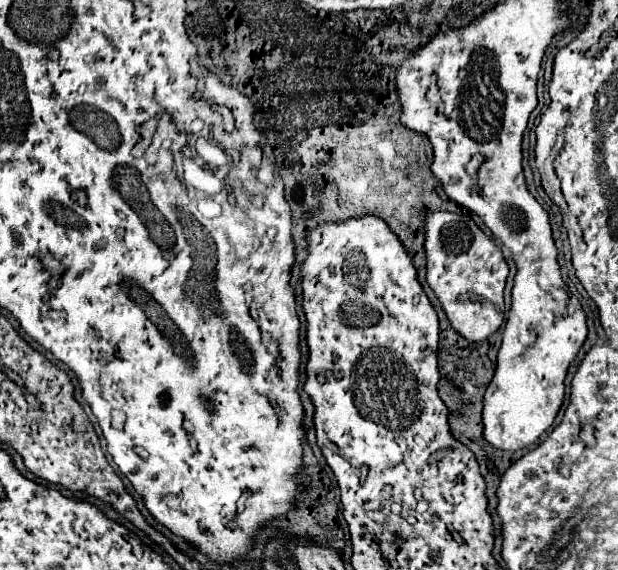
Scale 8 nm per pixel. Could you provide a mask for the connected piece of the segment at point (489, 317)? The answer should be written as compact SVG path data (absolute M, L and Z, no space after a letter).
M433 212L425 224L427 282L435 290L451 326L467 340L485 340L503 324L503 290L509 266L495 242L467 216Z

